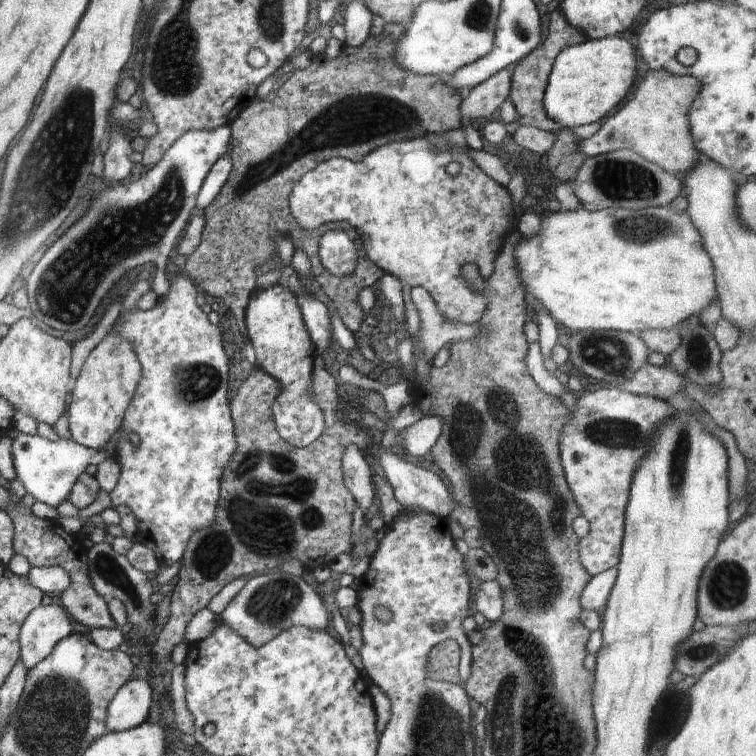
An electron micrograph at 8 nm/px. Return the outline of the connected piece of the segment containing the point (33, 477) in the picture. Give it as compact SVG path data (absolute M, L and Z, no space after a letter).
M120 430L102 449L92 449L80 445L72 439L60 438L53 442L38 434L31 436L20 431L12 442L12 462L14 462L14 472L16 472L14 478L18 478L22 482L23 490L35 501L57 508L59 504L68 499L72 486L76 484L76 480L88 466L98 466L106 458L116 457L118 438L120 438Z

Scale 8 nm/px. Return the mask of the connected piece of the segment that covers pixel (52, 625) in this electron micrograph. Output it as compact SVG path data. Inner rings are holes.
M56 604L37 606L19 630L19 660L27 670L42 662L73 630L65 609Z

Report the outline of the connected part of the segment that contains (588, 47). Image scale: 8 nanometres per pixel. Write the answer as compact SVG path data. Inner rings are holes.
M622 37L588 40L564 48L556 60L545 88L543 106L548 118L573 129L606 118L626 98L637 79L636 48Z

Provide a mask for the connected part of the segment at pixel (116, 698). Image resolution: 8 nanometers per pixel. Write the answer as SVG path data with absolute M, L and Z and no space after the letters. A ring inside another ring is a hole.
M136 678L129 680L120 687L108 704L108 733L127 731L144 723L153 704L149 682Z

